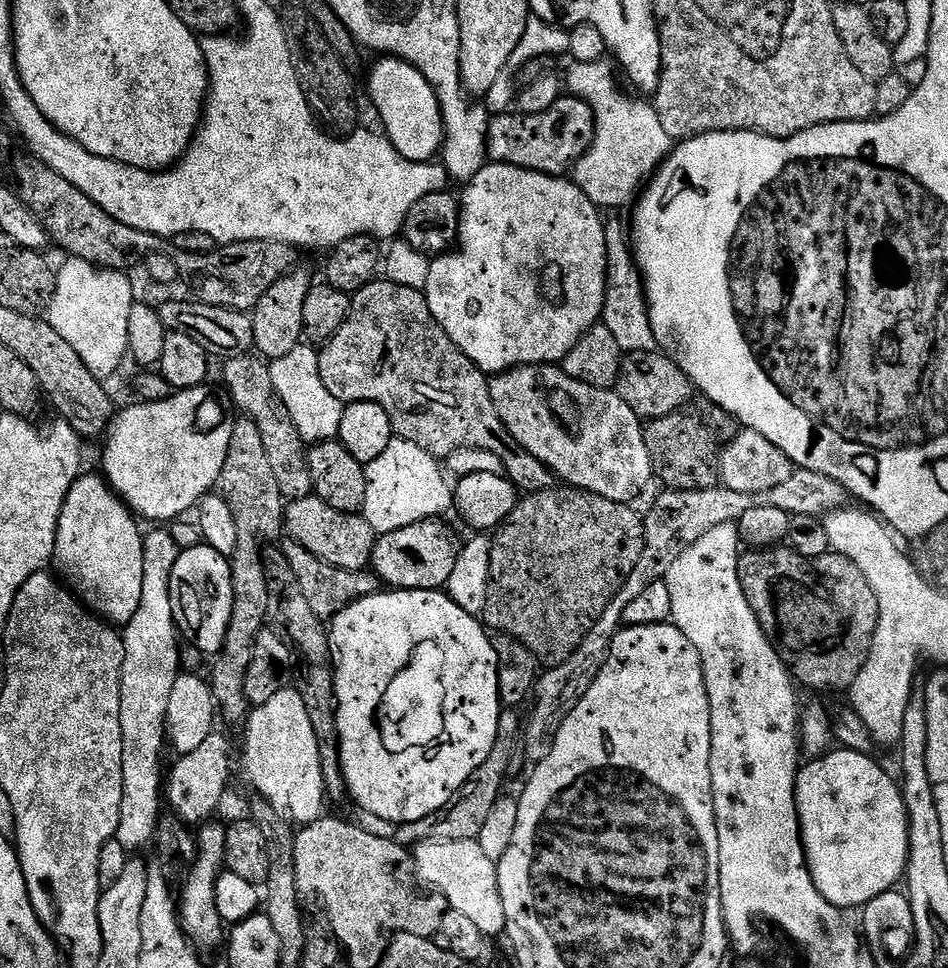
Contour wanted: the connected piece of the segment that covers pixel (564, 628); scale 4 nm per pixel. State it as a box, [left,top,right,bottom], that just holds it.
[482,486,644,666]

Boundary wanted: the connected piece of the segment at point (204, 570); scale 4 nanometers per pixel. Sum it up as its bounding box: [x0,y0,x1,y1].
[169,542,234,653]

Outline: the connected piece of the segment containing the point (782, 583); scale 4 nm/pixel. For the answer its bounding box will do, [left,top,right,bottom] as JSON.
[738,546,880,693]

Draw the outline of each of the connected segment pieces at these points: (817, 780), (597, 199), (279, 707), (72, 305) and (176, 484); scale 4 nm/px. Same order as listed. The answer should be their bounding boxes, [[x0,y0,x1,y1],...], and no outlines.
[[796,747,908,910],[571,59,674,210],[244,686,326,826],[46,258,134,378],[102,386,234,522]]

